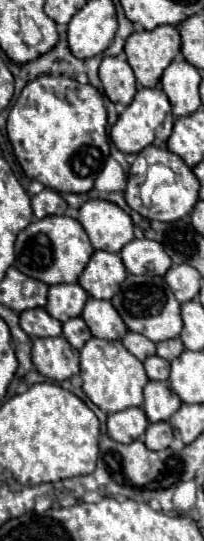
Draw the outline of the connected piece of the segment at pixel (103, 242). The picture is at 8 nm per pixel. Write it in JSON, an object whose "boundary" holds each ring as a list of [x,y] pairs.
{"boundary":[[[87,200],[79,208],[79,222],[95,250],[119,252],[135,238],[131,216],[117,204],[105,200]]]}

